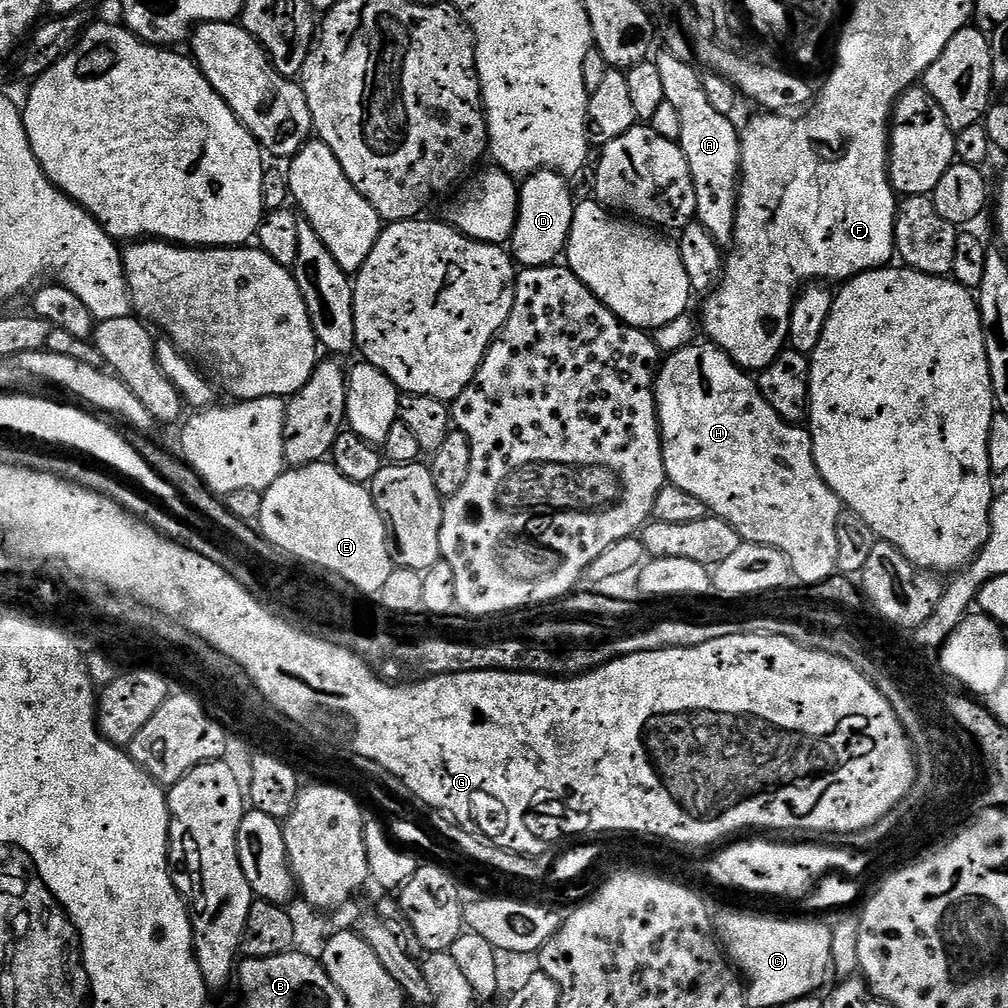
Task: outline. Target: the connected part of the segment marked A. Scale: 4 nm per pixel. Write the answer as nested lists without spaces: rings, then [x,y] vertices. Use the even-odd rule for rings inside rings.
[[[661,51],[655,57],[666,100],[682,121],[682,134],[678,141],[686,166],[690,166],[690,178],[694,182],[696,219],[721,246],[731,245],[736,232],[736,194],[740,186],[740,134],[741,129],[724,112],[712,105],[700,76],[692,64],[678,62],[670,54]]]

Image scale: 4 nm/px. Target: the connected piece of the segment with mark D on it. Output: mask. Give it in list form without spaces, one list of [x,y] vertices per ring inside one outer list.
[[[545,170],[532,173],[519,185],[520,205],[516,211],[516,225],[510,241],[510,252],[517,265],[537,268],[555,264],[561,259],[568,247],[574,207],[568,184],[569,181],[560,173]]]

